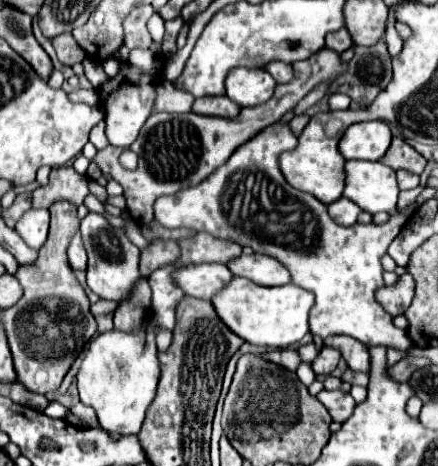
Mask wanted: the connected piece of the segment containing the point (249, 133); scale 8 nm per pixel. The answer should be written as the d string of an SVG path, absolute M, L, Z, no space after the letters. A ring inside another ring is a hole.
M320 49L312 57L304 61L292 63L294 79L284 85L276 85L276 91L268 103L240 109L240 113L234 119L224 117L210 117L210 115L198 115L198 113L152 113L144 127L140 129L138 139L132 143L132 151L138 155L138 167L134 171L124 169L118 161L122 149L108 145L106 149L98 151L94 161L102 169L104 175L110 175L114 181L118 181L124 187L126 207L130 217L146 225L154 219L152 205L162 195L172 195L176 191L182 191L186 187L198 185L204 181L212 171L216 171L220 165L228 161L228 157L246 143L246 139L252 139L258 131L264 127L276 123L282 119L282 115L296 107L296 103L318 83L336 79L346 71L346 63L342 65L340 55L332 49Z

